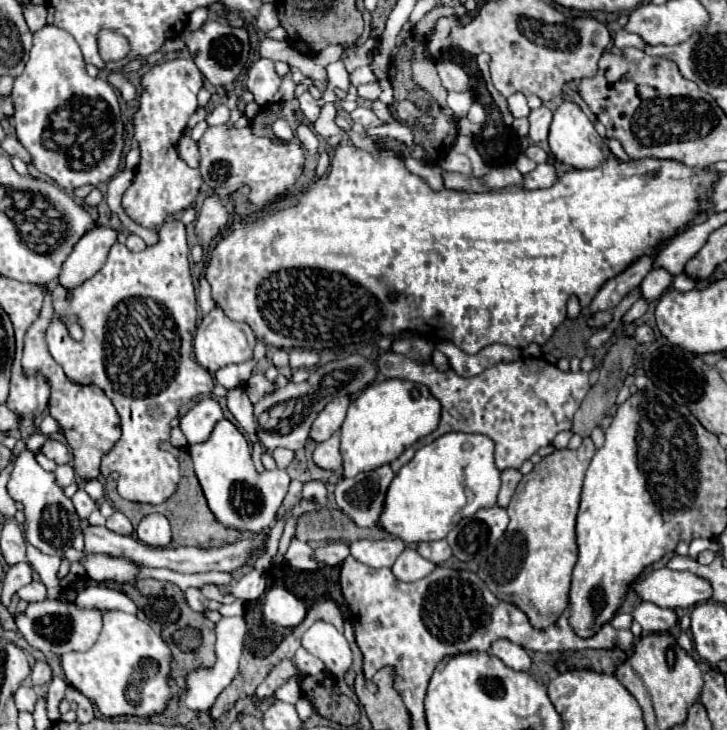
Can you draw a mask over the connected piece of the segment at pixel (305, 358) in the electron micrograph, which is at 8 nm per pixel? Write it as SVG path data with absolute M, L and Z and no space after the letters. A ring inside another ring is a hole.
M290 349L290 367L314 367L318 363L318 351L314 349Z

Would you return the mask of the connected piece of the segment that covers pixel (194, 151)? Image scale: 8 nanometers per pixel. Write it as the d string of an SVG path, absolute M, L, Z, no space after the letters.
M190 131L182 135L178 143L178 155L188 167L198 167L198 145L190 139Z

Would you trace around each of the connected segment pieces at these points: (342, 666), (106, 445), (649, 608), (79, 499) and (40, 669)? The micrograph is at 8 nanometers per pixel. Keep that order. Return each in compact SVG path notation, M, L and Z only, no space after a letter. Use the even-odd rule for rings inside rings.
M316 621L304 635L302 647L314 657L322 659L326 671L336 679L342 679L352 665L352 653L346 637L330 623Z
M46 291L42 311L40 311L38 319L32 323L32 327L26 331L26 337L24 337L22 371L24 371L24 375L42 373L48 379L48 385L50 385L48 409L50 409L50 415L60 423L62 433L64 433L68 445L72 447L74 471L86 481L96 479L100 475L102 457L120 439L120 417L118 417L116 409L112 407L112 401L104 395L104 391L100 391L100 387L72 383L64 375L62 367L52 359L52 355L48 353L48 347L46 347L46 341L44 341L44 331L50 321L52 321L52 297L50 297L50 291Z
M640 601L632 609L632 619L638 621L646 633L670 631L678 621L678 617L672 609L662 609L654 603L648 603L648 601Z
M78 489L76 495L72 497L72 501L74 501L74 507L82 519L86 519L96 509L96 503L90 499L90 495L84 489Z
M36 663L32 667L32 675L30 677L32 677L34 685L46 685L46 683L52 681L52 671L50 671L50 667L46 663Z

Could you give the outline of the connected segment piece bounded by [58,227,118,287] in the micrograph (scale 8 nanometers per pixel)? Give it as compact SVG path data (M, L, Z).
M94 227L72 249L60 271L60 285L76 287L90 279L106 263L110 247L116 243L118 231L112 227Z

